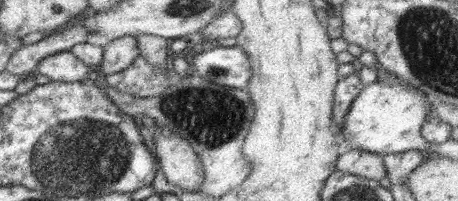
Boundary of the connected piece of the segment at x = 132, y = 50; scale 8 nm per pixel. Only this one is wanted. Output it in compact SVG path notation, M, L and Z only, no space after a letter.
M132 36L116 38L110 44L103 45L103 50L103 59L99 62L95 73L101 73L104 76L126 70L140 55L136 38Z

